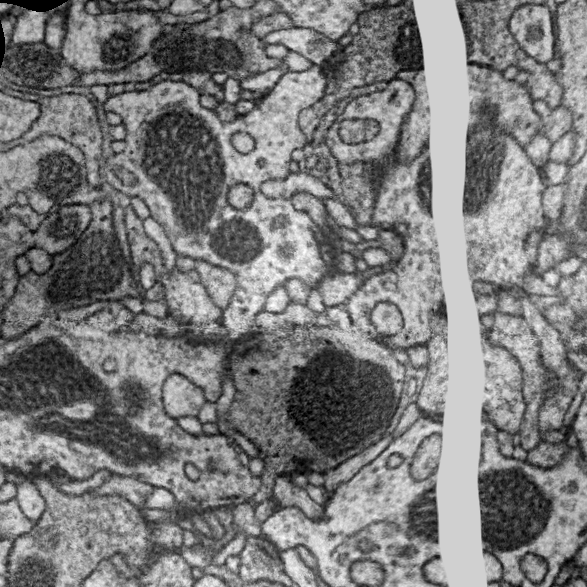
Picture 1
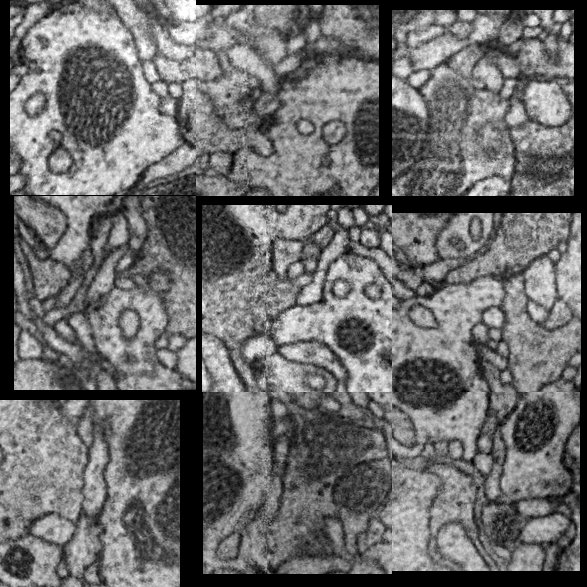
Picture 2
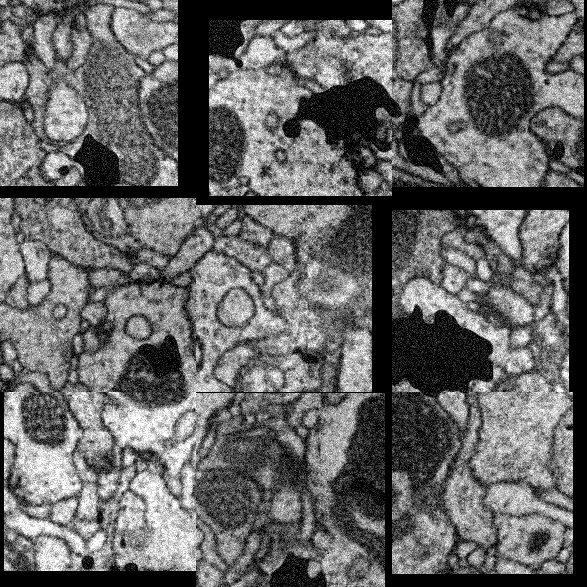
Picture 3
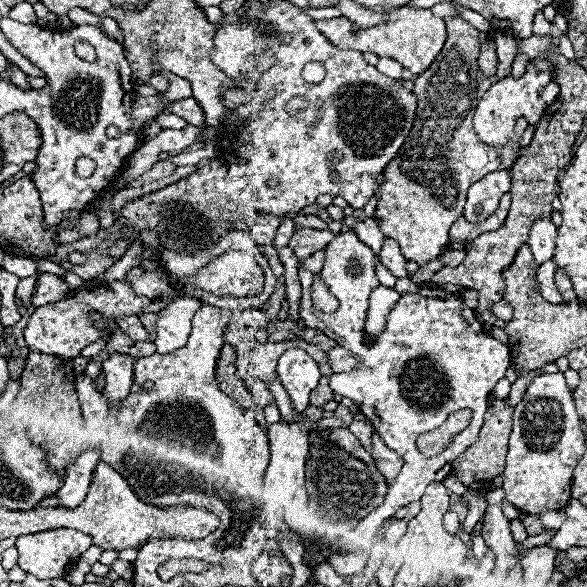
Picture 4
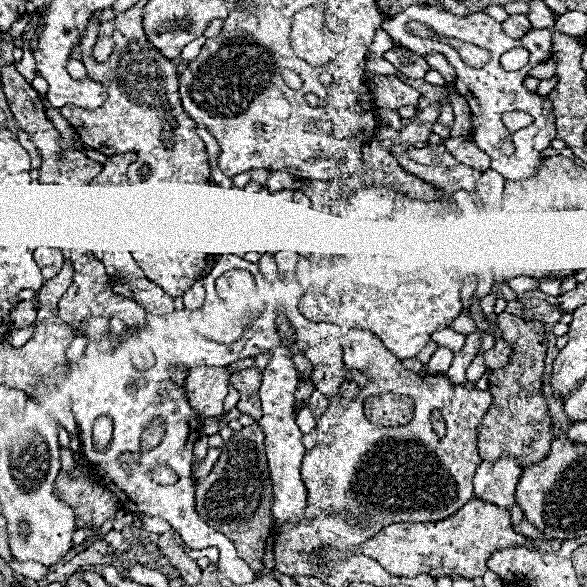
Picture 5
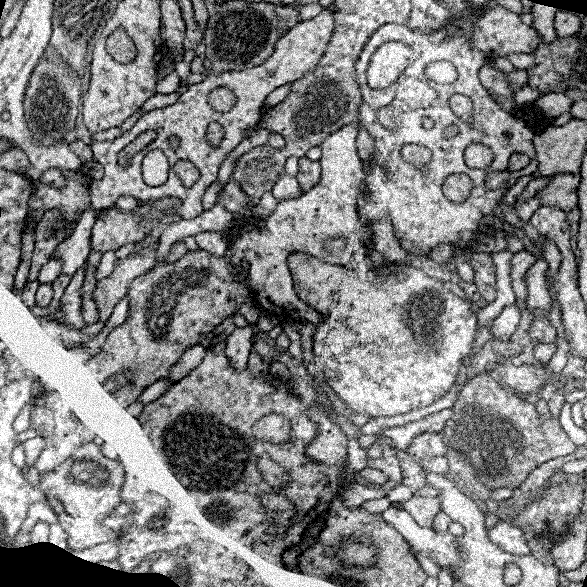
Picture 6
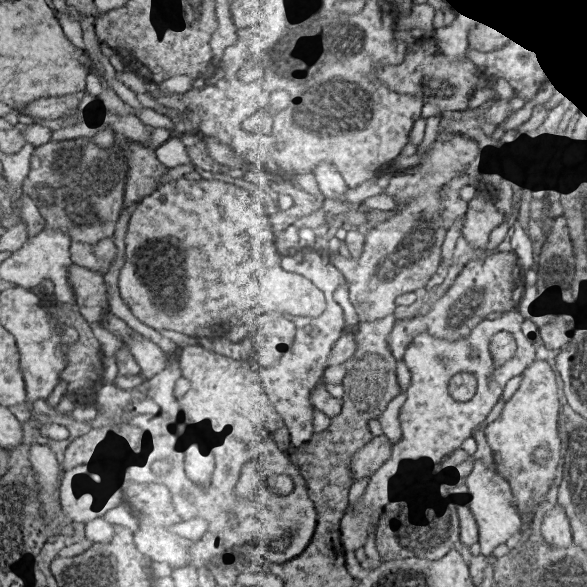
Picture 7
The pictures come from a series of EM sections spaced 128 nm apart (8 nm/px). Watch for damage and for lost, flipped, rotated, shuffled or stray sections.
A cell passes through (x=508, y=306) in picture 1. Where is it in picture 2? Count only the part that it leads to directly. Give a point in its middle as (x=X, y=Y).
(x=268, y=104)

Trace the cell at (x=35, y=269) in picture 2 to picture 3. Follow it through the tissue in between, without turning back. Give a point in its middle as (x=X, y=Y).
(x=521, y=282)

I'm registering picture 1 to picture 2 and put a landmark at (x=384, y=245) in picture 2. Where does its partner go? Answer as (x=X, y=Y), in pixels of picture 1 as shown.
(x=329, y=214)

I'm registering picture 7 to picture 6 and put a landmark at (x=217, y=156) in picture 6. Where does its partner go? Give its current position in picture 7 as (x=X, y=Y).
(x=415, y=387)

